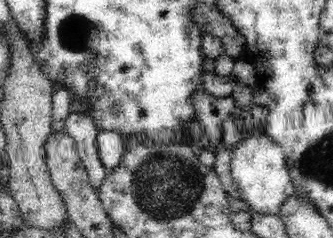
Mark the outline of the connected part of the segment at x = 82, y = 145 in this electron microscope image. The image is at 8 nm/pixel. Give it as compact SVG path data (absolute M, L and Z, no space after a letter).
M69 113L65 124L65 131L75 140L76 151L87 168L90 186L95 192L99 192L108 174L104 163L101 163L96 146L96 135L99 131L83 113Z

